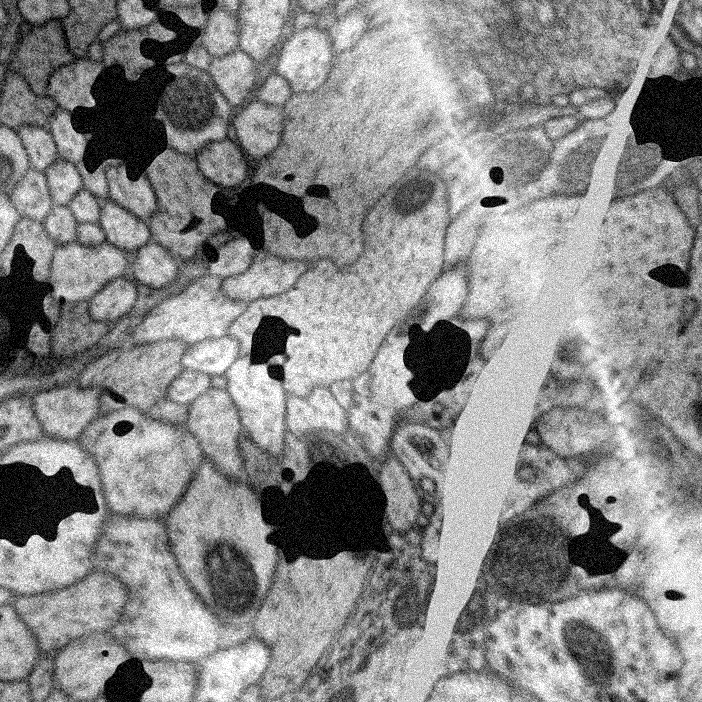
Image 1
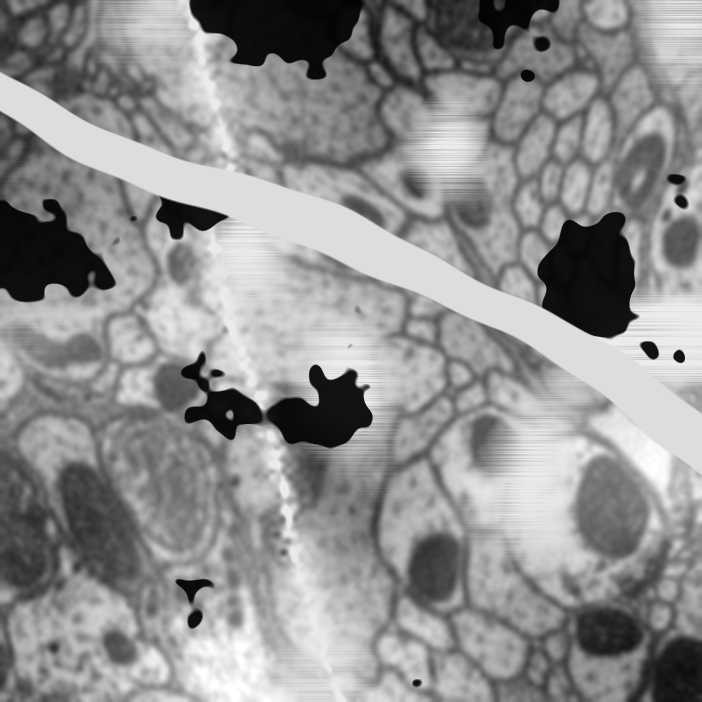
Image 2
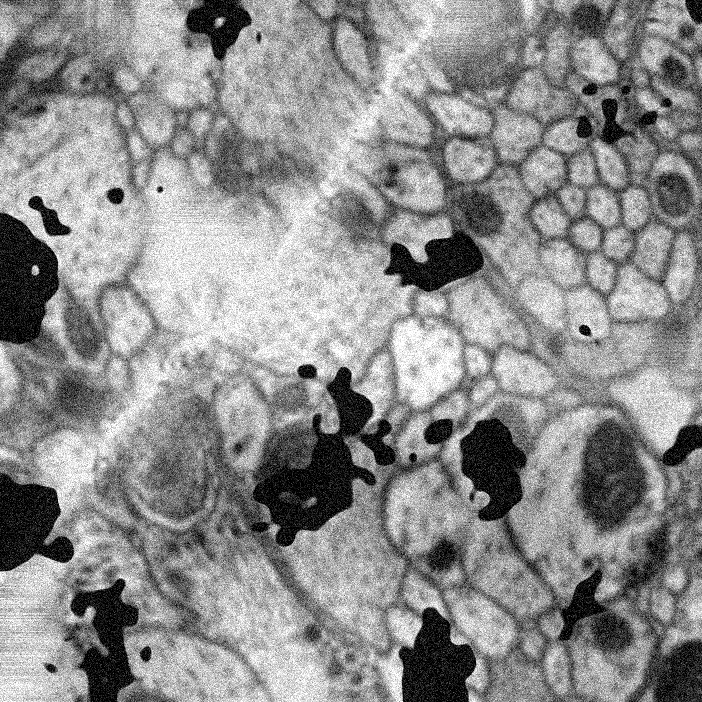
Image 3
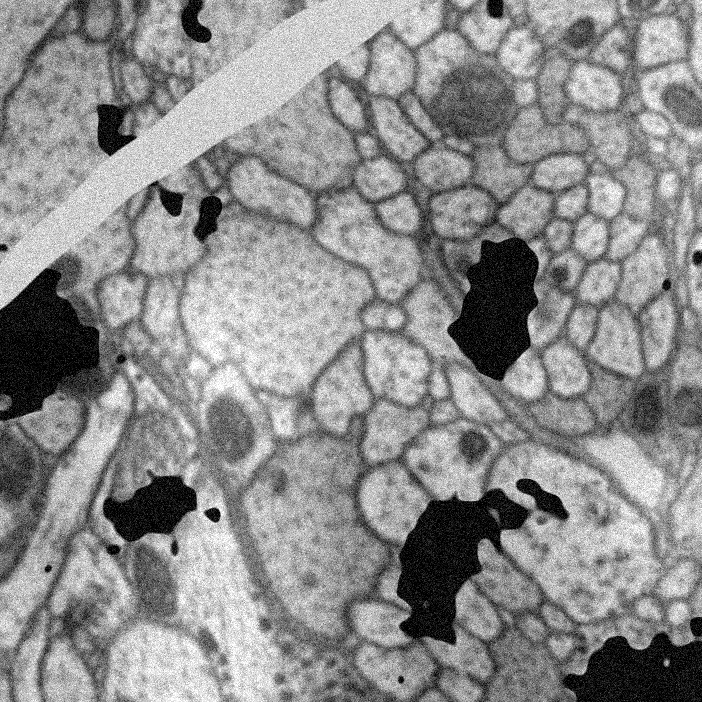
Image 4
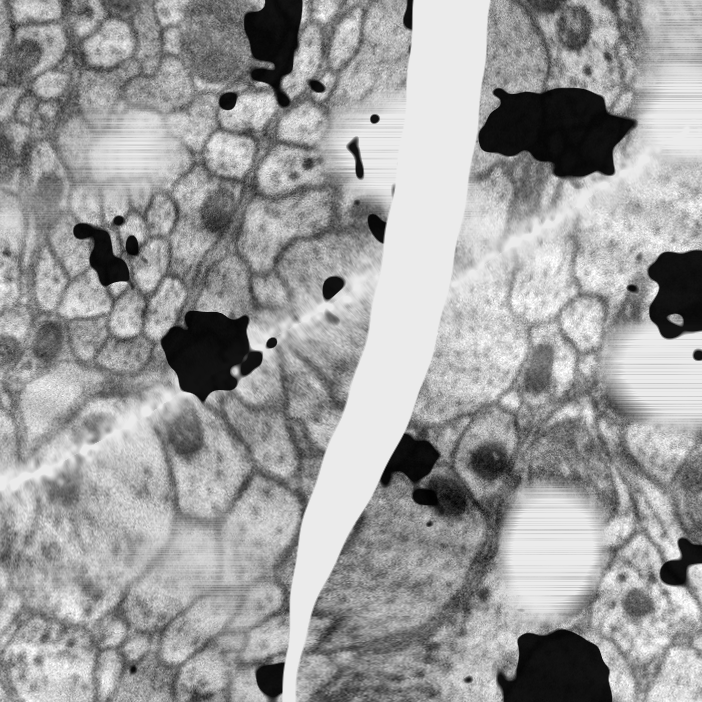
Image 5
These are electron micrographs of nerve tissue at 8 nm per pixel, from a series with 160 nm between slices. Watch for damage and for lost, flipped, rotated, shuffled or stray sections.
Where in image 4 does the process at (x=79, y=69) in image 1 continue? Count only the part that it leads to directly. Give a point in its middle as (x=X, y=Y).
(x=558, y=173)

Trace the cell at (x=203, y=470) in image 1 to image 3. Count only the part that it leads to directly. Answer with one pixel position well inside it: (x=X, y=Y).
(x=423, y=517)

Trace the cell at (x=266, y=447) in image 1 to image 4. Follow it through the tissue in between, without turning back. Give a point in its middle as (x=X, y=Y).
(x=397, y=368)

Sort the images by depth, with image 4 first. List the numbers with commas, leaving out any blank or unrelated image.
4, 5, 3, 2, 1

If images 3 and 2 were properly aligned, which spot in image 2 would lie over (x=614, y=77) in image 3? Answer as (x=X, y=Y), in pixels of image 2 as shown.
(x=621, y=23)

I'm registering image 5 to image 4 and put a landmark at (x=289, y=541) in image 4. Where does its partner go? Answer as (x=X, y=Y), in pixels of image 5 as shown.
(x=443, y=546)

